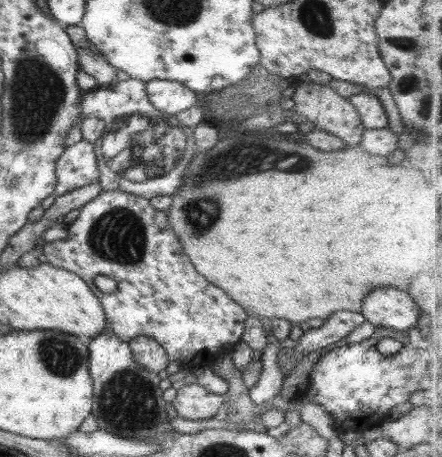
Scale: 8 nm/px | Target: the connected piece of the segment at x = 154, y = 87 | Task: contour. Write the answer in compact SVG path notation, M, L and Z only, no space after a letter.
M150 80L145 83L149 102L161 112L171 116L200 103L200 96L178 82Z

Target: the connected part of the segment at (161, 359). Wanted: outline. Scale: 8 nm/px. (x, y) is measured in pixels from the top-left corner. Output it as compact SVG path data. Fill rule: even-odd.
M137 336L131 338L127 344L130 348L133 360L148 372L157 374L169 364L170 360L163 348L153 339L145 336Z

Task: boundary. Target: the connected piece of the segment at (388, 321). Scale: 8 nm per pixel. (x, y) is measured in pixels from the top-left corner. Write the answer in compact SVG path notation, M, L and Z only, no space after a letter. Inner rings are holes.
M375 288L363 298L360 313L374 327L402 331L415 325L421 312L417 303L411 301L407 291Z

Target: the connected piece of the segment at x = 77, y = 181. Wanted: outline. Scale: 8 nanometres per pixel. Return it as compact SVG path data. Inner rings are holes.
M83 140L65 146L55 164L56 185L54 194L61 196L87 184L98 182L95 145Z

